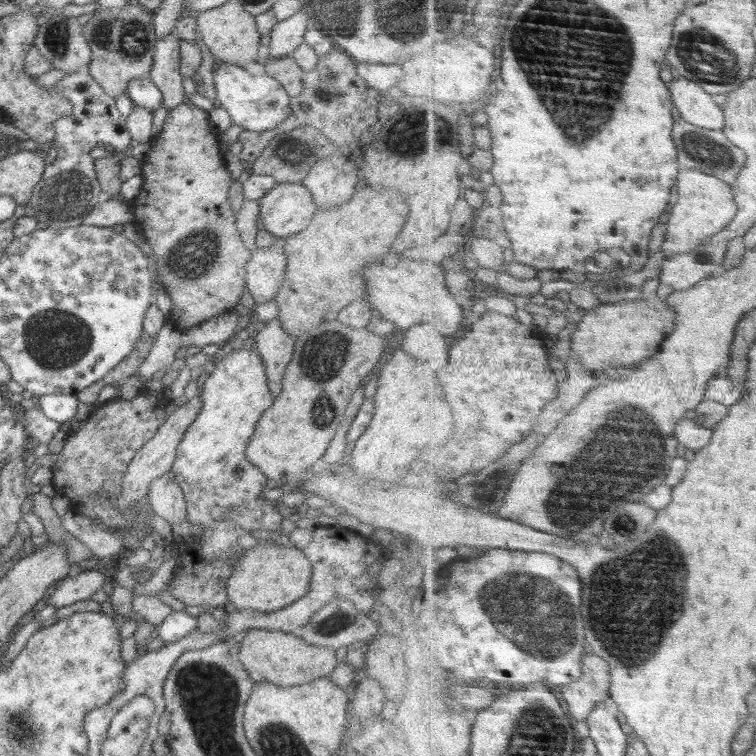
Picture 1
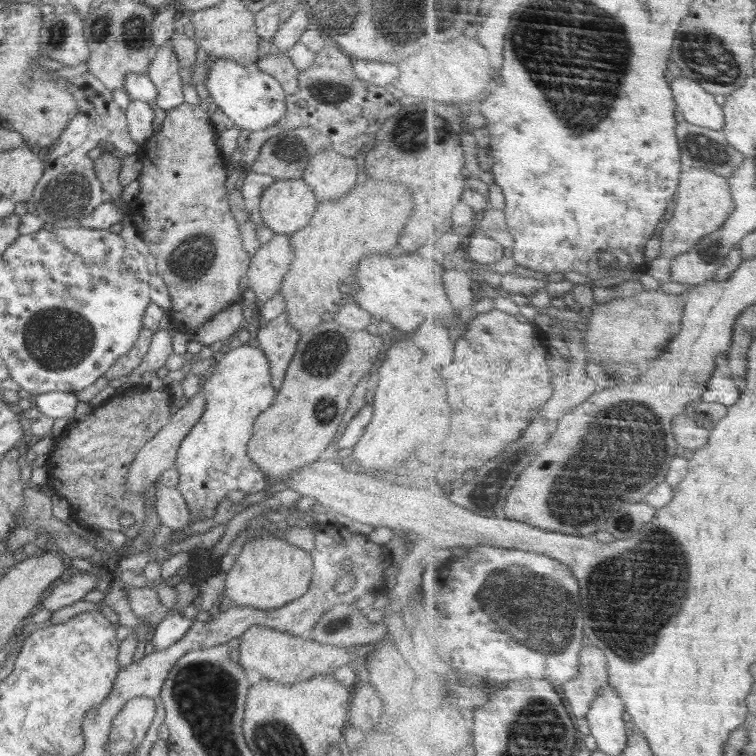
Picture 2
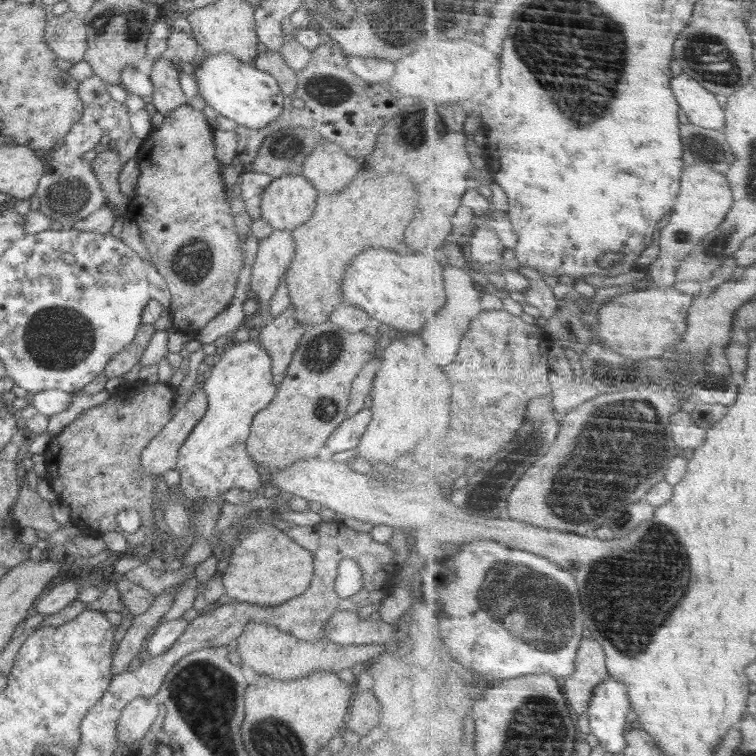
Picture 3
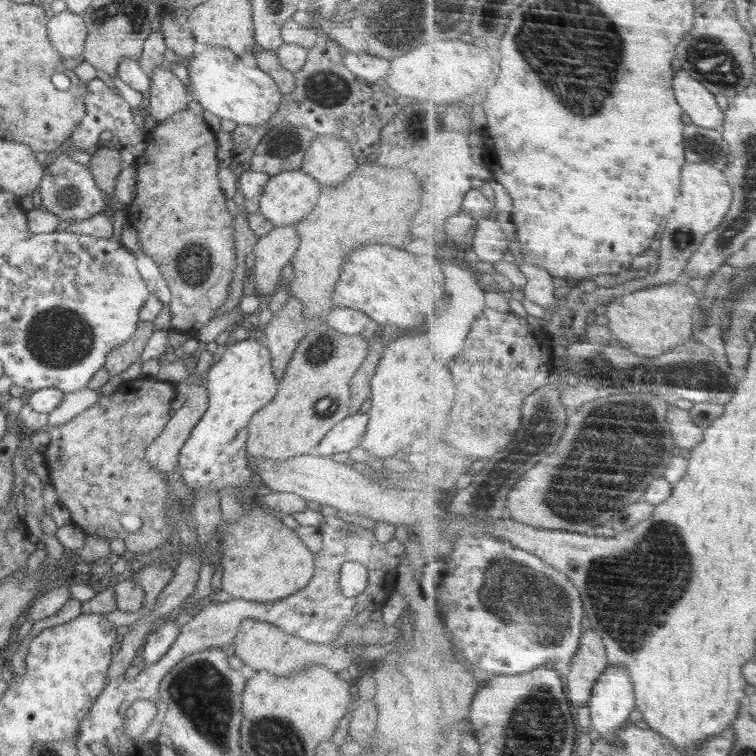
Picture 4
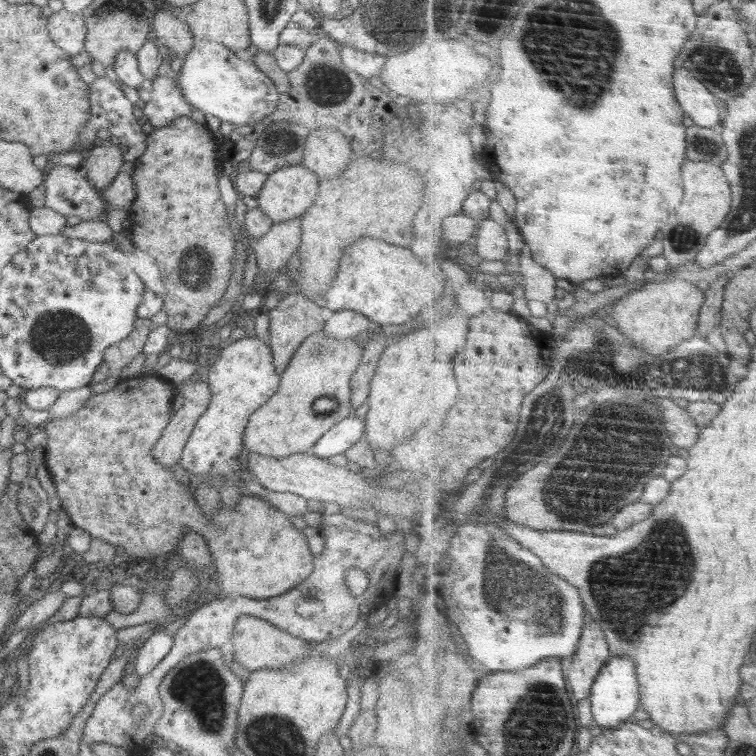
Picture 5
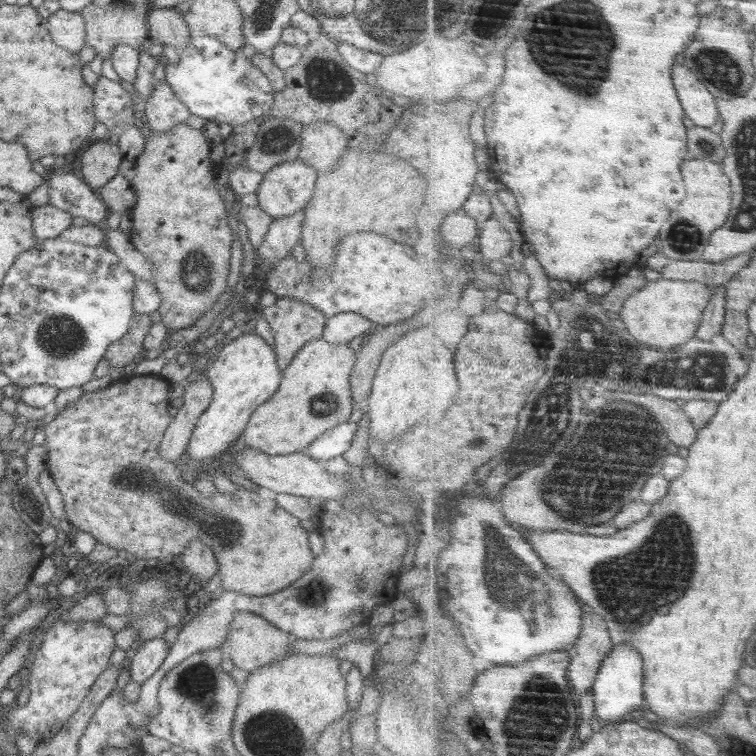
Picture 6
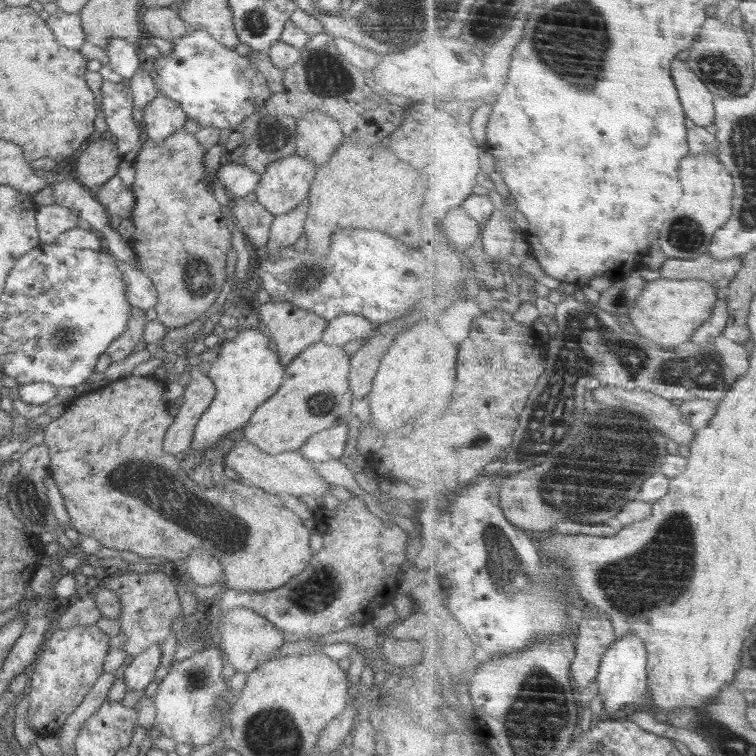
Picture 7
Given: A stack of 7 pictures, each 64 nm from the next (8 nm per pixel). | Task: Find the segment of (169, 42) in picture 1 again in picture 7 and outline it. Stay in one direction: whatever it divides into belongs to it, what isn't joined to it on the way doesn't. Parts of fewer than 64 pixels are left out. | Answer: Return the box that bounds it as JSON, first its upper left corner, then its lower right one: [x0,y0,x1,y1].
[143,94,186,142]

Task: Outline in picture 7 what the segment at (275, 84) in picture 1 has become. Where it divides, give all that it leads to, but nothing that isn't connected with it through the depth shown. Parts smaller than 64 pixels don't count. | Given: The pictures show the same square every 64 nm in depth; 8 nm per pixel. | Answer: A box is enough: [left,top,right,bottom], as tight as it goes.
[149,24,272,131]

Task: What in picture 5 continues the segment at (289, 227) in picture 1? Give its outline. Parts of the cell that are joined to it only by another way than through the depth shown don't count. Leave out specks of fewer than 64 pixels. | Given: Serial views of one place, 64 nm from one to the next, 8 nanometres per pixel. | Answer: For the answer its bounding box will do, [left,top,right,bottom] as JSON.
[257,165,318,223]

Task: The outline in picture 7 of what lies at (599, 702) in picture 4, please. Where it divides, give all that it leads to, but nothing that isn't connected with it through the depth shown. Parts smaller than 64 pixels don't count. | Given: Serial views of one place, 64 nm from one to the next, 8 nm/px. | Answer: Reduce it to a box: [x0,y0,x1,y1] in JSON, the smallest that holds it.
[598,635,650,718]

